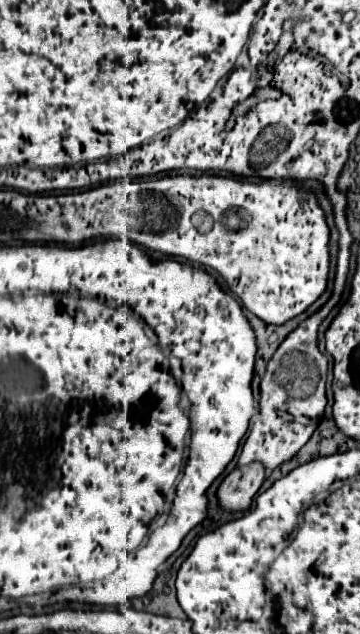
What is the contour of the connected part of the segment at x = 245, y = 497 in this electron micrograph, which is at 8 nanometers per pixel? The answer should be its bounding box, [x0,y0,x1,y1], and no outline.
[216,463,266,511]

